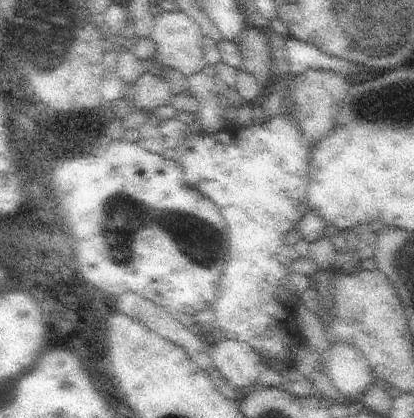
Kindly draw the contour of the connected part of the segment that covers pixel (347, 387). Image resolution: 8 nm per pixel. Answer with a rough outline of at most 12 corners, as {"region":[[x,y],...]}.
{"region":[[330,343],[323,366],[348,402],[376,385],[355,346]]}

